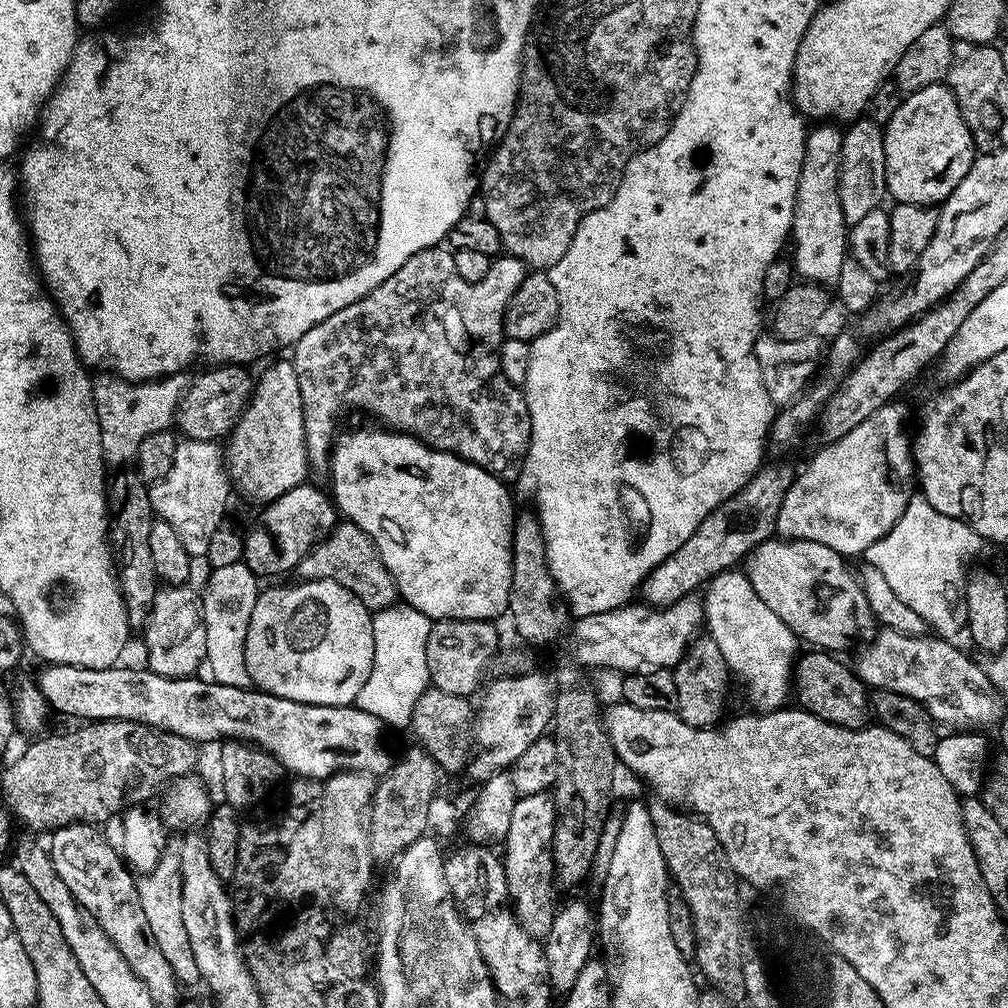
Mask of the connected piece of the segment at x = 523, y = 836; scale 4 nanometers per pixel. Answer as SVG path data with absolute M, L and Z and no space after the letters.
M548 792L521 796L511 815L510 830L502 842L502 859L508 899L517 922L534 939L543 941L554 926L558 911L558 883L552 867L552 839L556 826L556 803Z

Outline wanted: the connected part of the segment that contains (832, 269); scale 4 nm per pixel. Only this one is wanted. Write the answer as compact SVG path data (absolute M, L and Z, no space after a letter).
M800 192L795 194L794 218L790 238L794 242L792 265L795 273L809 283L825 286L835 283L847 259L847 229L838 192Z

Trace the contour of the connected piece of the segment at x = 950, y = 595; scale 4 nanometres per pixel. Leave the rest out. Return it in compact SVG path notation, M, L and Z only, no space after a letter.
M912 494L896 525L867 548L864 558L882 572L897 598L910 606L937 637L956 638L966 624L964 563L980 544L982 537L970 525L938 514L923 494Z

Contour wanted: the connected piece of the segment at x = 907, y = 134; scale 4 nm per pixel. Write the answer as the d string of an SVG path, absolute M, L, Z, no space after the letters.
M944 82L907 93L883 129L886 186L888 196L897 204L942 205L978 157L972 132L962 118L954 94Z

